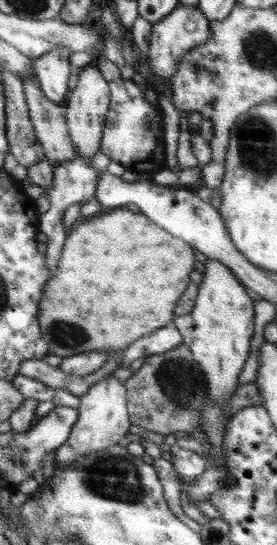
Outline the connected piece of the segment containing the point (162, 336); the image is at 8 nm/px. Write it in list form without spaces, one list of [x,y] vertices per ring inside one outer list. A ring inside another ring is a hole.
[[[172,325],[161,327],[150,335],[136,339],[122,351],[122,367],[129,367],[133,361],[145,356],[161,354],[183,343],[182,334]]]

